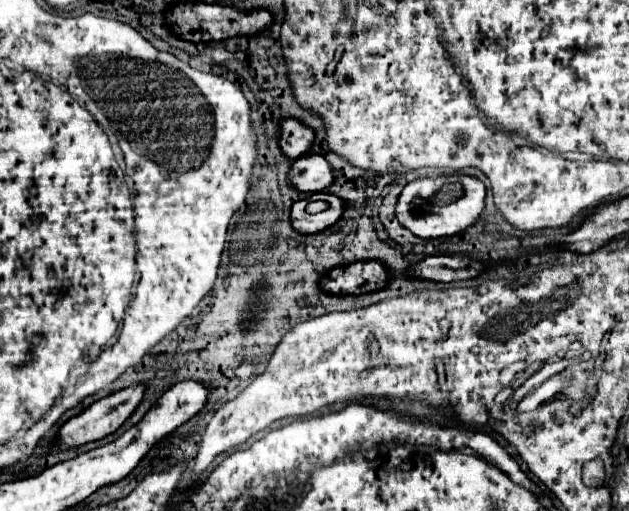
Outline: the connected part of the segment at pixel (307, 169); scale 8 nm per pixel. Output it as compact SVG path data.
M309 152L293 160L289 180L291 186L301 192L321 192L333 184L335 172L333 166L321 154Z

